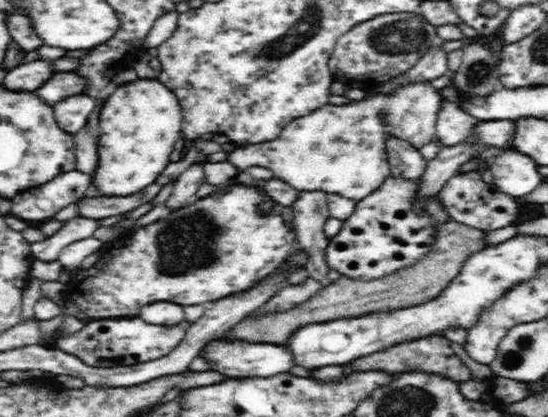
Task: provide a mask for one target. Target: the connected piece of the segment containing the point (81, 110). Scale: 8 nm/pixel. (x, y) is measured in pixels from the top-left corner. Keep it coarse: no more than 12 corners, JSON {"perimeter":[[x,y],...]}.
{"perimeter":[[85,94],[52,105],[59,128],[73,135],[87,124],[95,102]]}

